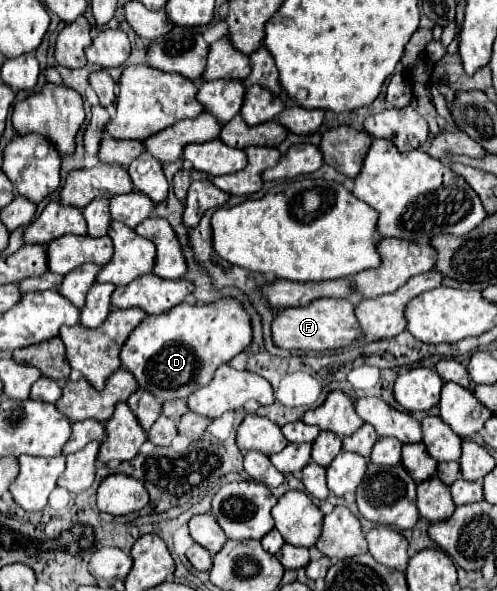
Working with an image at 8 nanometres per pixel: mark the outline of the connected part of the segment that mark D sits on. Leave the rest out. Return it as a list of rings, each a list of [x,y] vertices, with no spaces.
[[[219,299],[211,305],[181,303],[165,311],[165,315],[153,315],[153,319],[143,319],[143,323],[139,323],[139,327],[123,343],[119,357],[121,357],[121,367],[135,377],[137,385],[143,391],[149,391],[159,401],[171,401],[171,399],[187,399],[193,391],[197,391],[197,387],[203,387],[205,383],[209,383],[217,367],[229,363],[249,343],[251,343],[249,315],[243,311],[243,307],[235,299]]]

